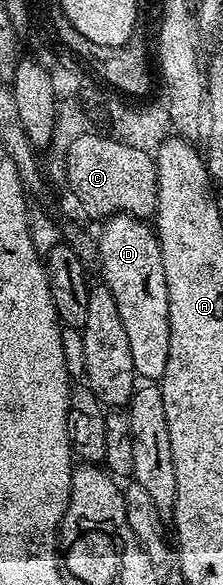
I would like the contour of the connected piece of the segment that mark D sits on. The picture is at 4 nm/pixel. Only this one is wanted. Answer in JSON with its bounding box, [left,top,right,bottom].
[97,214,170,381]

